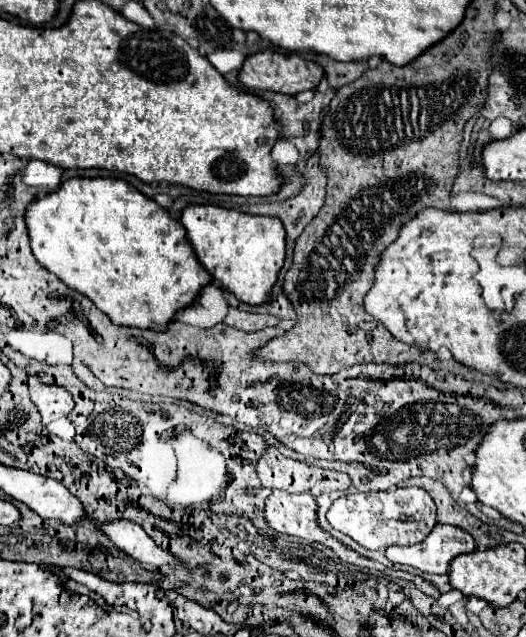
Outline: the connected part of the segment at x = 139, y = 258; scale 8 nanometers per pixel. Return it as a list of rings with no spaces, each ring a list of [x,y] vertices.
[[[67,179],[57,191],[35,199],[25,221],[35,259],[67,287],[87,295],[117,325],[165,331],[175,313],[193,305],[201,289],[211,283],[211,273],[201,267],[185,227],[123,179]]]

